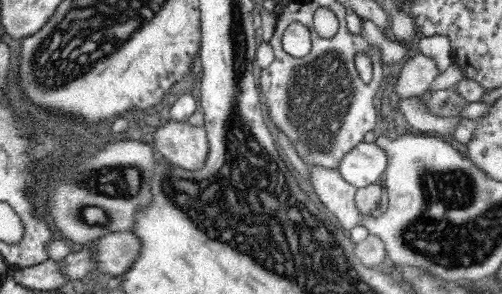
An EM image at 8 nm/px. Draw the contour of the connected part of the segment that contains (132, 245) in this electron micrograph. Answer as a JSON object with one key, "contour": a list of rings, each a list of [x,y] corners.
{"contour":[[[132,231],[105,234],[93,246],[97,250],[97,270],[115,277],[122,276],[137,261],[142,250],[140,237]]]}

